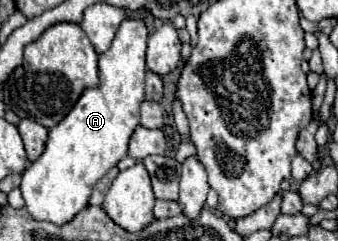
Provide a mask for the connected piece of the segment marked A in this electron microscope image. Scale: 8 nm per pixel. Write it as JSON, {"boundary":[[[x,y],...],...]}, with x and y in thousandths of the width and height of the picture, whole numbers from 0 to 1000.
{"boundary":[[[373,71],[355,95],[325,203],[290,237],[296,361],[249,378],[237,394],[207,469],[160,535],[148,535],[130,635],[65,718],[59,784],[77,834],[77,867],[101,909],[148,917],[166,934],[213,909],[231,876],[243,876],[260,851],[260,817],[272,801],[278,759],[296,734],[308,734],[314,710],[337,693],[361,651],[373,651],[379,577],[396,552],[396,535],[414,519],[414,427],[429,415],[432,170],[438,170],[438,112],[420,79]]]}

